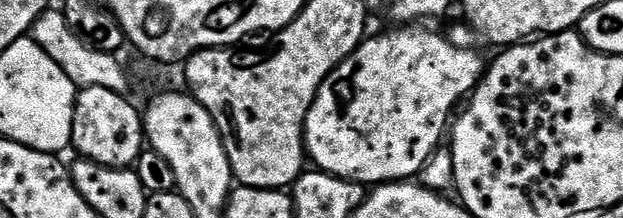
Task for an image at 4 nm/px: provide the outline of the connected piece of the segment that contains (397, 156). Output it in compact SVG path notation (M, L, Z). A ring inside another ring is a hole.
M404 24L389 34L365 37L360 47L326 76L304 121L304 148L315 169L361 184L402 182L419 175L422 164L441 145L440 137L445 137L454 111L475 90L486 69L486 62L474 51L459 50L442 35L422 27Z

